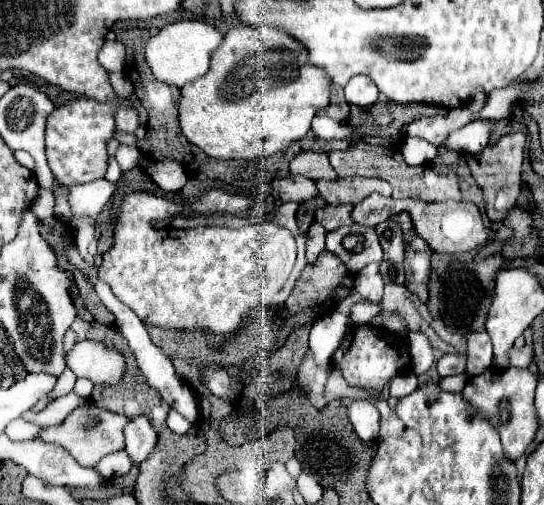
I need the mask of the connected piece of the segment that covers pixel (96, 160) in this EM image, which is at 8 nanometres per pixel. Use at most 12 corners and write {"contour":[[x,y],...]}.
{"contour":[[87,97],[57,107],[45,129],[57,181],[107,171],[115,107]]}

